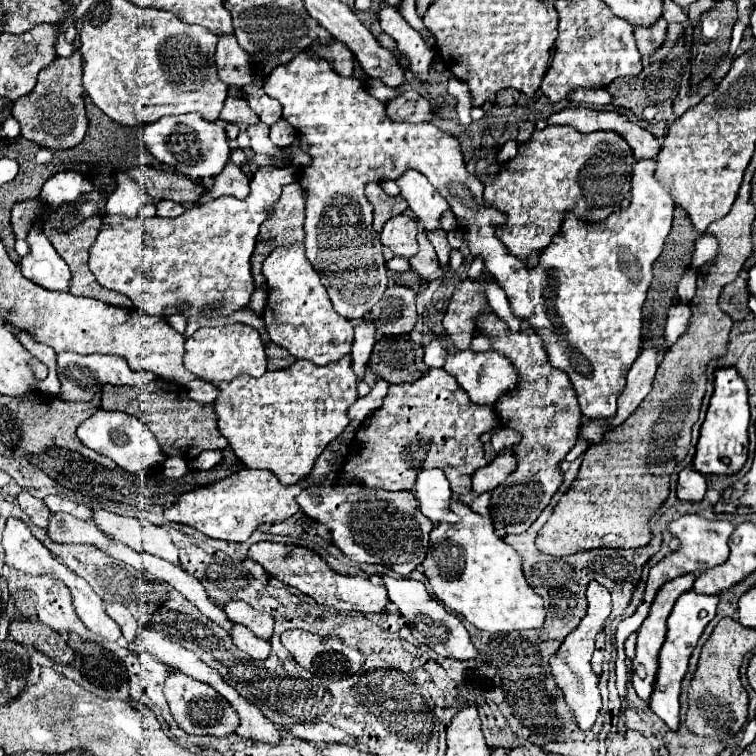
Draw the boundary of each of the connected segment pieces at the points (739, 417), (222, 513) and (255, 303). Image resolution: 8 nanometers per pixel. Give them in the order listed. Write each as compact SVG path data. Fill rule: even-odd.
M734 367L718 369L714 379L714 395L710 399L706 419L702 423L700 441L696 445L694 469L702 475L738 473L748 459L748 423L750 423L750 409L748 409L748 391L744 379L736 373ZM724 459L730 459L730 465L726 465Z
M334 439L315 462L310 473L309 482L296 483L296 485L282 485L278 477L272 471L254 471L254 469L242 469L238 473L232 473L226 479L220 479L210 485L194 487L190 493L184 493L174 505L164 509L164 517L168 521L176 521L182 525L190 525L198 531L202 531L208 537L224 539L242 543L246 541L252 531L262 523L280 523L300 511L296 497L310 482L322 482L332 471L332 459L336 455L346 455L348 443L346 439Z
M256 287L256 291L252 293L252 299L250 299L250 305L246 309L260 315L264 311L264 307L266 307L266 289L264 287Z

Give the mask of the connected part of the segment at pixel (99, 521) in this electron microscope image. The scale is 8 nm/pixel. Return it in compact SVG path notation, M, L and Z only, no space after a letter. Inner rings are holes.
M94 509L94 519L96 527L110 535L116 541L126 543L128 547L136 551L144 551L156 557L162 557L170 563L180 563L178 559L178 549L174 547L170 535L166 529L138 517L120 517L116 513L104 511L104 509Z

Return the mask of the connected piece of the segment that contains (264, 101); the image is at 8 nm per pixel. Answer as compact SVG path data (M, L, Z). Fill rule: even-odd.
M258 83L250 85L248 89L248 104L266 125L274 125L278 119L282 119L282 105L268 97Z

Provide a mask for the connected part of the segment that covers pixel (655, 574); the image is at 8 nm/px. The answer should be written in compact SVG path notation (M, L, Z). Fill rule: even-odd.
M684 515L684 517L678 517L676 521L670 523L670 531L678 537L680 541L680 547L676 553L664 557L658 565L654 565L650 569L650 575L648 575L648 585L646 585L646 593L644 593L644 599L642 603L638 605L636 613L622 619L622 623L618 623L618 631L616 631L616 641L618 641L618 651L622 653L624 649L624 641L634 633L638 631L638 627L644 623L646 615L650 613L650 603L654 601L654 595L658 593L658 589L670 581L670 579L676 579L680 575L686 575L686 573L696 573L700 575L700 571L706 571L710 567L716 567L716 565L722 565L726 563L728 555L730 555L730 547L728 547L728 539L734 531L734 525L730 521L708 521L704 519L702 515Z

